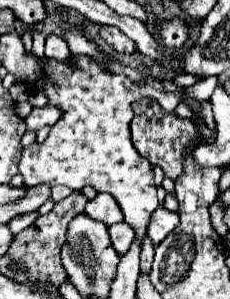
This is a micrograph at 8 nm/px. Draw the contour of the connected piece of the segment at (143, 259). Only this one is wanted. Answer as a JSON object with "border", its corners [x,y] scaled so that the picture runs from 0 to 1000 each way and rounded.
{"border":[[[635,796],[617,816],[617,849],[609,849],[609,910],[635,910],[635,916],[652,910],[661,863],[670,863],[670,816],[652,796]]]}

